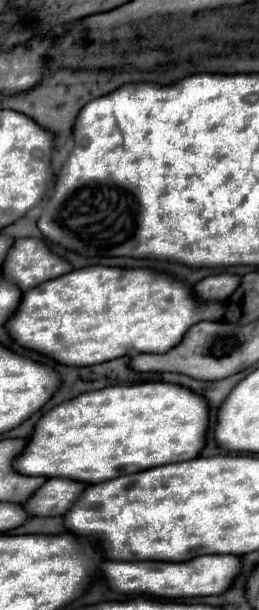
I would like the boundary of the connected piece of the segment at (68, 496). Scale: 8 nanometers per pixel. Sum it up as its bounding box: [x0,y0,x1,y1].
[23,478,85,516]

